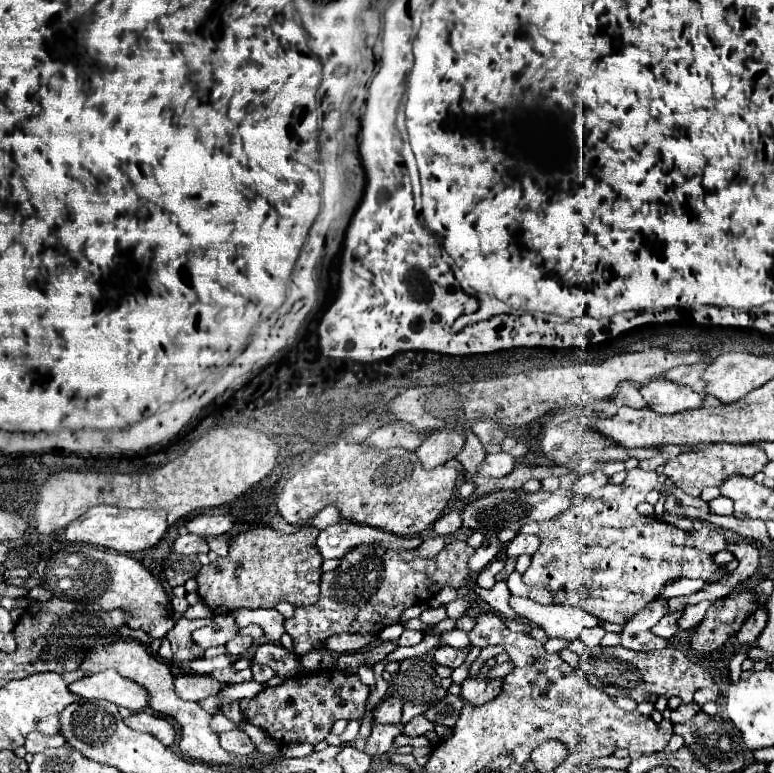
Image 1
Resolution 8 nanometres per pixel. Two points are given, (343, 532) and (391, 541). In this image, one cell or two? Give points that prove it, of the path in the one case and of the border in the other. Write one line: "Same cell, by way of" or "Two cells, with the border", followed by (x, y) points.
Same cell, by way of (370, 535)

